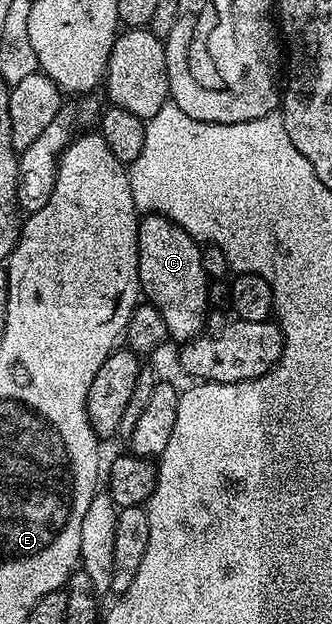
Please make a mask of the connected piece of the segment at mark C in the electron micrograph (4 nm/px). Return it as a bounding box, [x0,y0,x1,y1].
[138,212,210,342]

